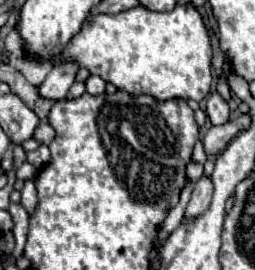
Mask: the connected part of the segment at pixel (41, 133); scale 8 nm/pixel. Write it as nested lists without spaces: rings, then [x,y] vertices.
[[[41,120],[39,126],[35,128],[33,138],[35,138],[39,144],[49,144],[49,142],[55,138],[55,130],[51,128],[51,124],[49,124],[47,120]]]

